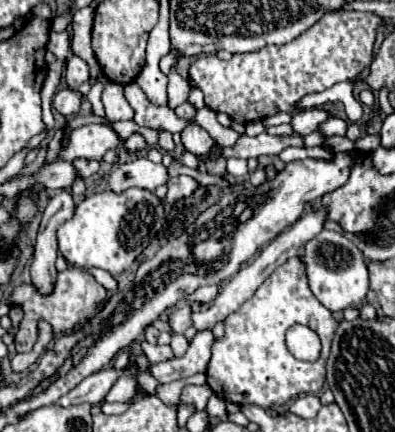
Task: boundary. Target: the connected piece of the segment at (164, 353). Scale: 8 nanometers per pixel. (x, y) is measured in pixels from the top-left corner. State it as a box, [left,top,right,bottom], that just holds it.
[141,341,175,363]

